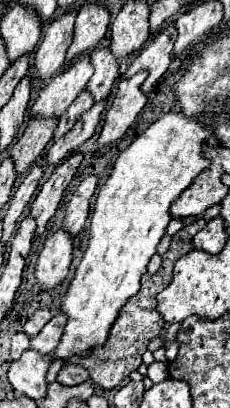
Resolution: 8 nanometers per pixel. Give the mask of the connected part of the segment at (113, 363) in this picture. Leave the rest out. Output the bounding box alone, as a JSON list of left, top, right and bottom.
[69,218,207,390]

